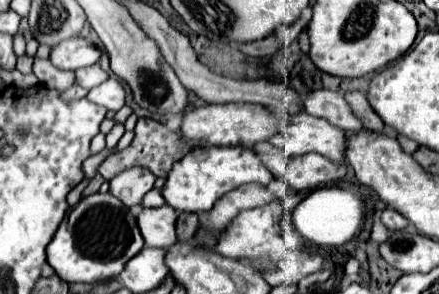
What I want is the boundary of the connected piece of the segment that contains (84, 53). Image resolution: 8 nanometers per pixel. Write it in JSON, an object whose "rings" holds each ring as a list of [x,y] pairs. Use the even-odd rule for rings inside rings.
{"rings":[[[75,35],[75,37],[65,39],[59,45],[51,47],[49,61],[55,67],[59,67],[59,69],[77,71],[79,67],[95,65],[99,61],[99,55],[101,55],[99,49],[95,49],[93,45],[89,45],[83,37]]]}

